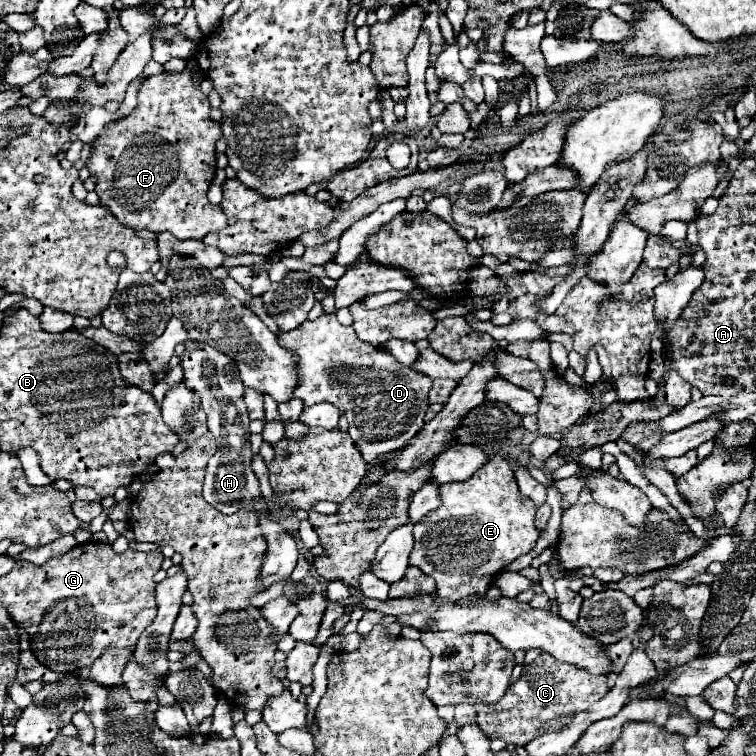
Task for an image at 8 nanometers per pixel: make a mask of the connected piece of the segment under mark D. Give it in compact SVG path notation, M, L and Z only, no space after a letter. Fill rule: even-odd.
M322 314L316 320L306 320L296 330L284 334L280 332L280 344L298 354L298 376L300 386L294 396L304 400L304 406L312 406L318 402L332 402L338 408L346 410L346 418L350 422L350 436L358 446L362 458L368 464L376 464L382 454L402 450L424 425L424 416L428 409L428 393L432 388L432 380L424 374L416 374L416 370L400 366L386 350L374 348L372 344L360 342L352 326L342 326L336 320L336 314Z

